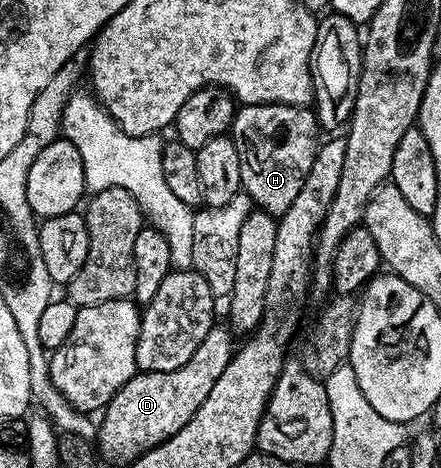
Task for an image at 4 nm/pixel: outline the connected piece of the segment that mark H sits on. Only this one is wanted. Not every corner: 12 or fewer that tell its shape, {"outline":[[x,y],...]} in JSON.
{"outline":[[308,106],[237,107],[240,186],[290,210],[318,147]]}

